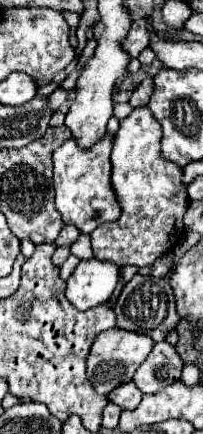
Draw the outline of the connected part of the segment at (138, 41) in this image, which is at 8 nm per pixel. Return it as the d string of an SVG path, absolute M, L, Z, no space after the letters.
M138 19L132 23L132 29L126 37L126 51L130 53L130 57L138 57L142 49L146 49L150 45L150 31L148 31L148 21L146 19Z

